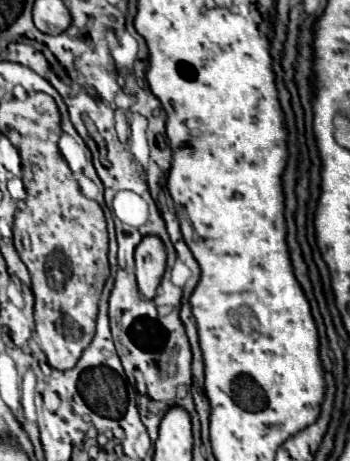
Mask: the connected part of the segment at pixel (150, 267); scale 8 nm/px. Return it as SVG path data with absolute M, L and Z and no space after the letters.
M145 236L141 244L135 248L135 264L137 264L139 292L147 300L153 300L155 290L161 284L165 272L163 242L157 236Z

